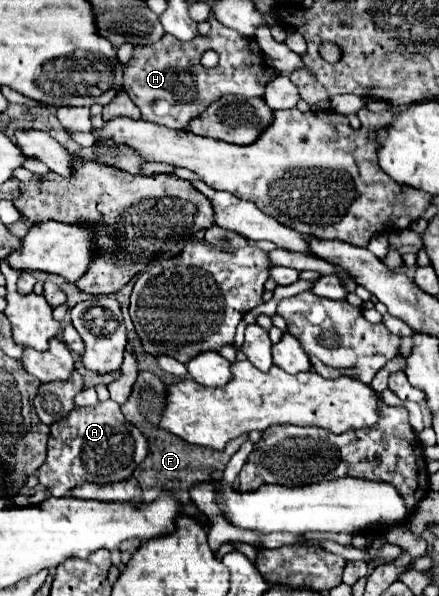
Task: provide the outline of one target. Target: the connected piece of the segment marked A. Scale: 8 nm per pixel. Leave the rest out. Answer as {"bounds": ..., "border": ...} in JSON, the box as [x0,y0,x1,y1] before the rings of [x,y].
{"bounds":[37,399,147,497],"border":[[[107,399],[93,407],[75,407],[63,421],[51,425],[47,461],[39,467],[37,481],[53,497],[63,497],[63,493],[85,481],[107,485],[129,479],[147,453],[147,439],[135,429],[135,425],[127,425],[121,407],[115,401]]]}

